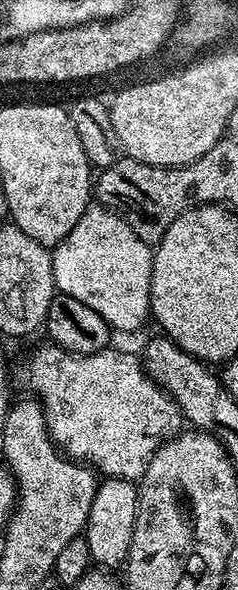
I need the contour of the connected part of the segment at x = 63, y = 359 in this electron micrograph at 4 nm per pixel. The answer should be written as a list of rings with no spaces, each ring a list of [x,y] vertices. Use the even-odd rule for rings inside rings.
[[[46,344],[28,359],[23,369],[23,381],[42,404],[52,441],[58,445],[60,453],[98,471],[104,478],[138,482],[160,445],[184,428],[183,412],[147,374],[136,354],[134,357],[131,353],[118,353],[115,347],[102,349],[100,353],[70,353],[60,345]]]

